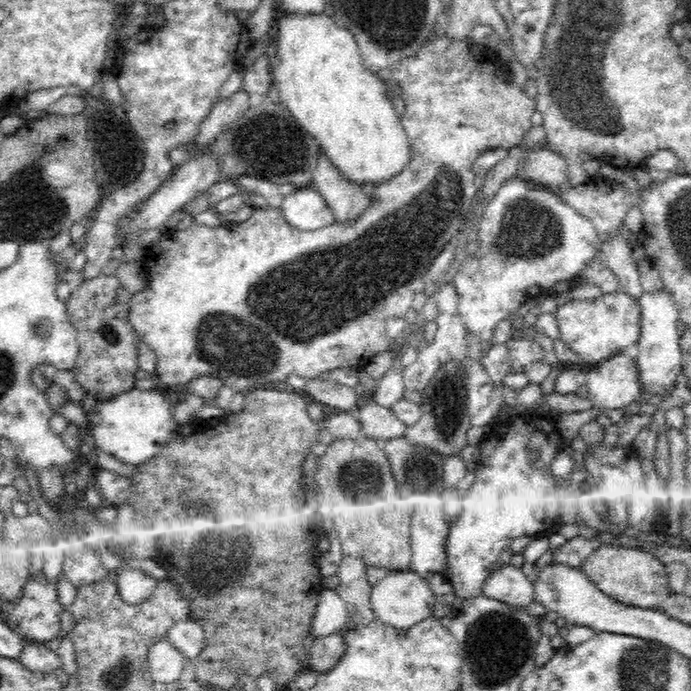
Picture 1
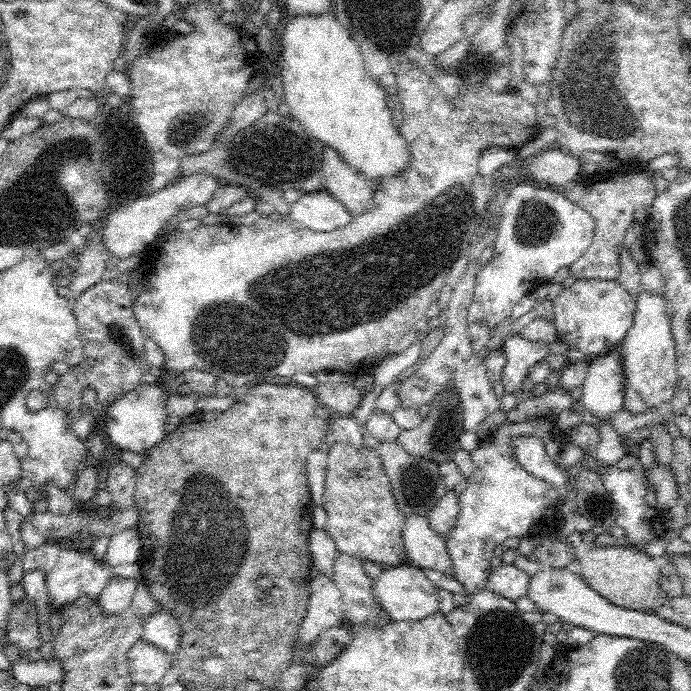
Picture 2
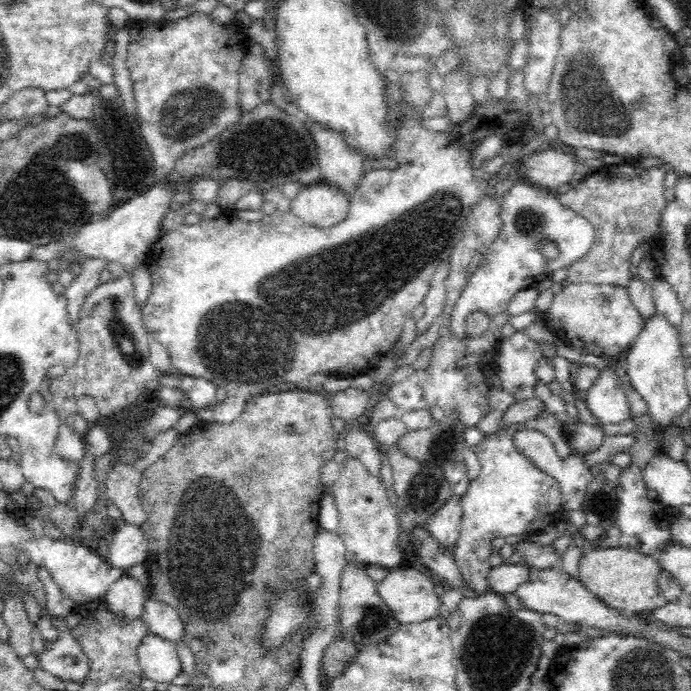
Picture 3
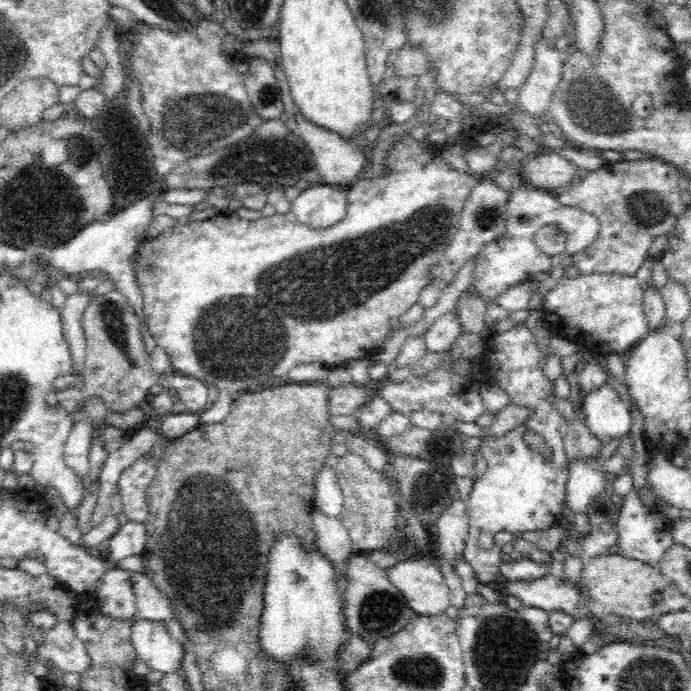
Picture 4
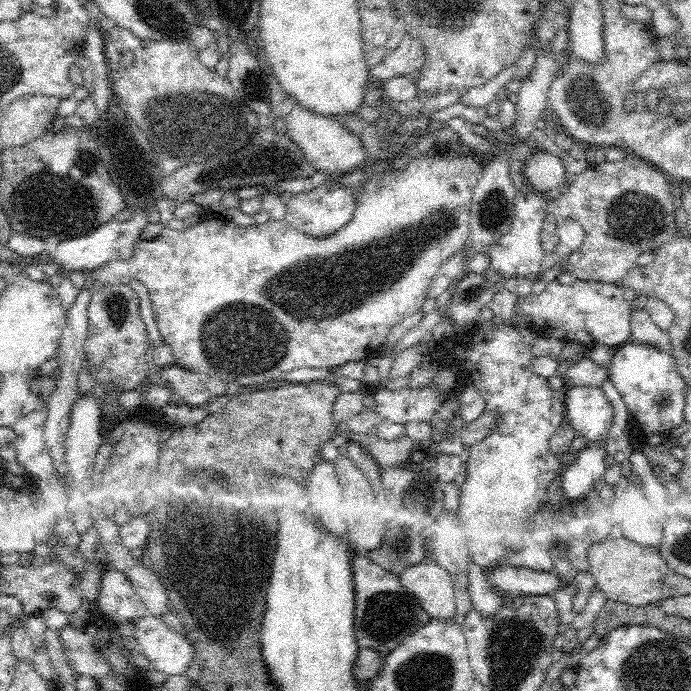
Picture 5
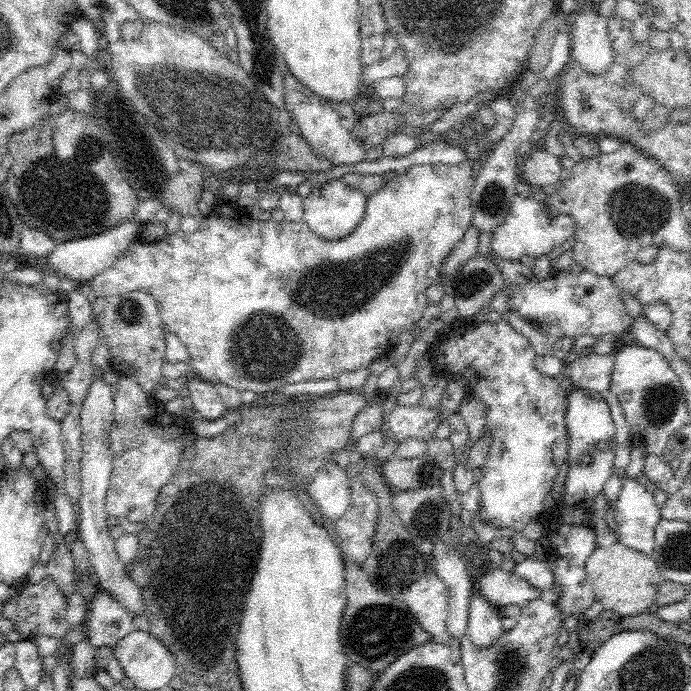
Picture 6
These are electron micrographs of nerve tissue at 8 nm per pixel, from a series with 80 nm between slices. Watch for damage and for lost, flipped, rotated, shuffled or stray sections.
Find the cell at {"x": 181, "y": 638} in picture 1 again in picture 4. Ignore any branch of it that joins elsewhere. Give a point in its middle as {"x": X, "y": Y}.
{"x": 153, "y": 605}

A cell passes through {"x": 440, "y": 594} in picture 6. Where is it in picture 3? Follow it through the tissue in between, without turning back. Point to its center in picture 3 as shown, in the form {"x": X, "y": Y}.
{"x": 412, "y": 596}

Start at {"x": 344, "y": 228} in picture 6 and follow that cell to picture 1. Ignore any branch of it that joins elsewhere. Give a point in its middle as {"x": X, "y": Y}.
{"x": 306, "y": 209}

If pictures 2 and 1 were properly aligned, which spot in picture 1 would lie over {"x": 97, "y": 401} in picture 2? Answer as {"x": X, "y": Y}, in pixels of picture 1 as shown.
{"x": 88, "y": 408}

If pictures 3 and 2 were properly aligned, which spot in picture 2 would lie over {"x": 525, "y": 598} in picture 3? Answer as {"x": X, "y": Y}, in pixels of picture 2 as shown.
{"x": 529, "y": 597}

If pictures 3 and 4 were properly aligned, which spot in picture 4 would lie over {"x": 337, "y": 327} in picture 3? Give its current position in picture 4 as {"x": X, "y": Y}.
{"x": 328, "y": 320}

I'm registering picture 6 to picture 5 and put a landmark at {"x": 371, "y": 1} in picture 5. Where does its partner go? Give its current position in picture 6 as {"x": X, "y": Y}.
{"x": 371, "y": 2}

